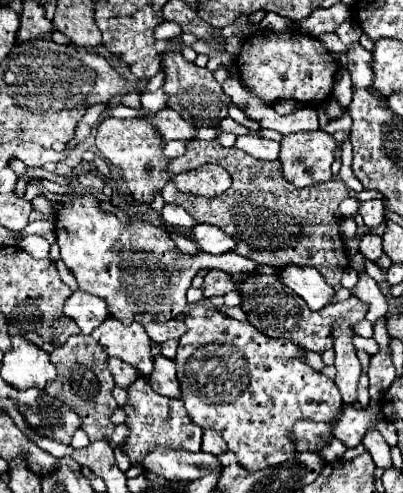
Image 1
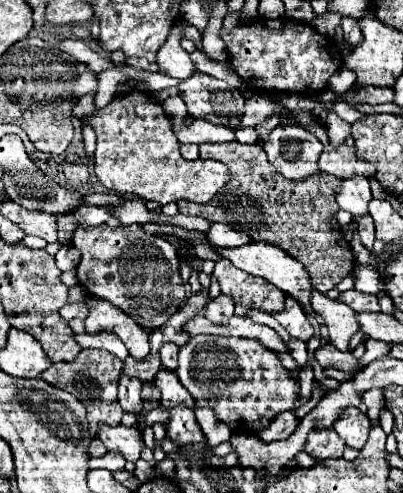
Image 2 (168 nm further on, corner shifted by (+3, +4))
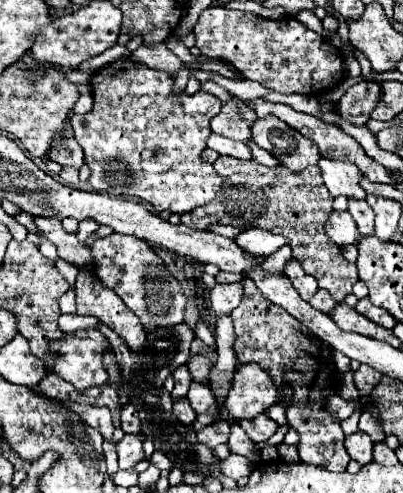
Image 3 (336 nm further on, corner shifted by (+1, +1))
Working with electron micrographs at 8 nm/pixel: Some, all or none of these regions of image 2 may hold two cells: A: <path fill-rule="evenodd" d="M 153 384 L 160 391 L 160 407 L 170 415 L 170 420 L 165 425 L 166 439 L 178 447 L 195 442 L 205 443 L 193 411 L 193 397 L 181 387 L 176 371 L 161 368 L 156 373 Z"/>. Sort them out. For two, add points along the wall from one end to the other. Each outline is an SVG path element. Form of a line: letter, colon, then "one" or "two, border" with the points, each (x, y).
A: two, border (163, 407), (173, 407), (179, 403), (192, 407)

